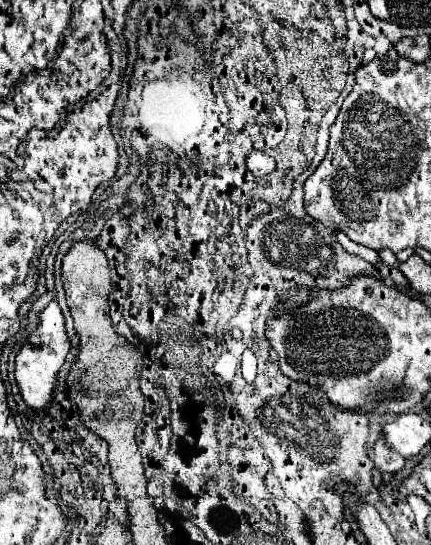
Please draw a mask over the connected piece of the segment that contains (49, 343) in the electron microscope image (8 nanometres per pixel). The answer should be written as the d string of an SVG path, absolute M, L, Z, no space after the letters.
M52 301L40 315L40 325L34 333L30 333L26 345L16 357L16 381L22 393L22 399L32 407L32 409L46 409L56 395L58 389L58 373L62 371L64 359L70 351L70 339L66 335L66 325L64 325L64 315L60 311L58 301Z

